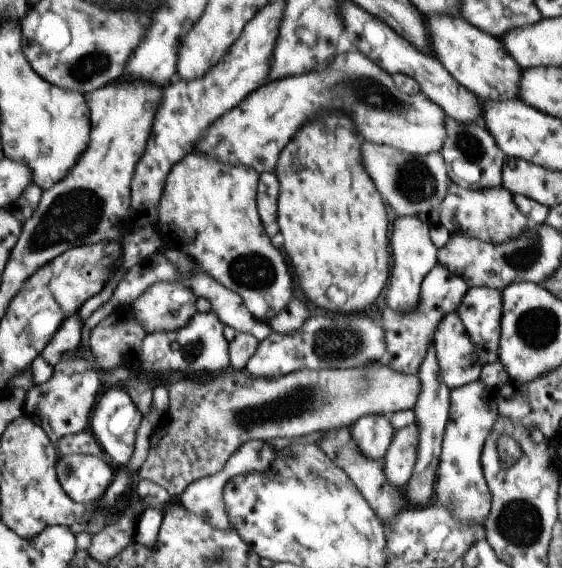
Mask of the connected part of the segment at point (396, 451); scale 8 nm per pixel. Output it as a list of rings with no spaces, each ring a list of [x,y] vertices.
[[[415,423],[397,430],[393,433],[393,438],[391,438],[391,442],[381,458],[385,480],[393,488],[404,487],[411,476],[411,472],[413,472],[417,434],[419,434],[419,428],[415,426]]]

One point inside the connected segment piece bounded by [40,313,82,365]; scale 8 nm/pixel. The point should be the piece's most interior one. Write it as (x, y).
(67, 336)

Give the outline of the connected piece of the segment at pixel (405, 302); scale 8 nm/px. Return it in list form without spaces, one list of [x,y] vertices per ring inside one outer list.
[[[397,216],[393,221],[391,235],[388,236],[389,246],[391,246],[389,284],[387,284],[384,297],[386,306],[391,310],[409,312],[415,308],[421,281],[437,263],[436,248],[429,240],[428,227],[415,216]]]

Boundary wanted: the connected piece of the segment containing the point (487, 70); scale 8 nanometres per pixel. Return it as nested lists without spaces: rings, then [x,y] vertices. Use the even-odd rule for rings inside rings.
[[[443,16],[425,17],[425,28],[429,38],[429,50],[441,66],[453,76],[453,80],[466,88],[477,99],[515,100],[519,96],[521,68],[507,54],[500,38],[480,31],[460,18]]]

